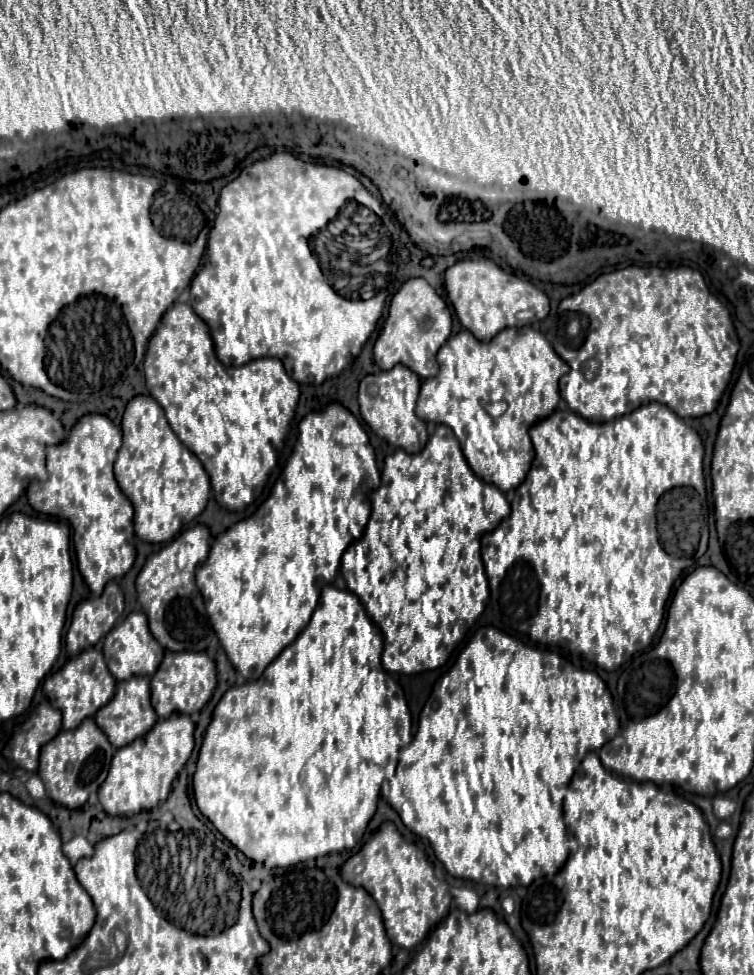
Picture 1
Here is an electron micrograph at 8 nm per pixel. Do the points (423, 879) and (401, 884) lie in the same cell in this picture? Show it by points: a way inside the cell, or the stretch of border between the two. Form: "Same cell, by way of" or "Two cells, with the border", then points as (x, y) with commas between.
Same cell, by way of (410, 875)

